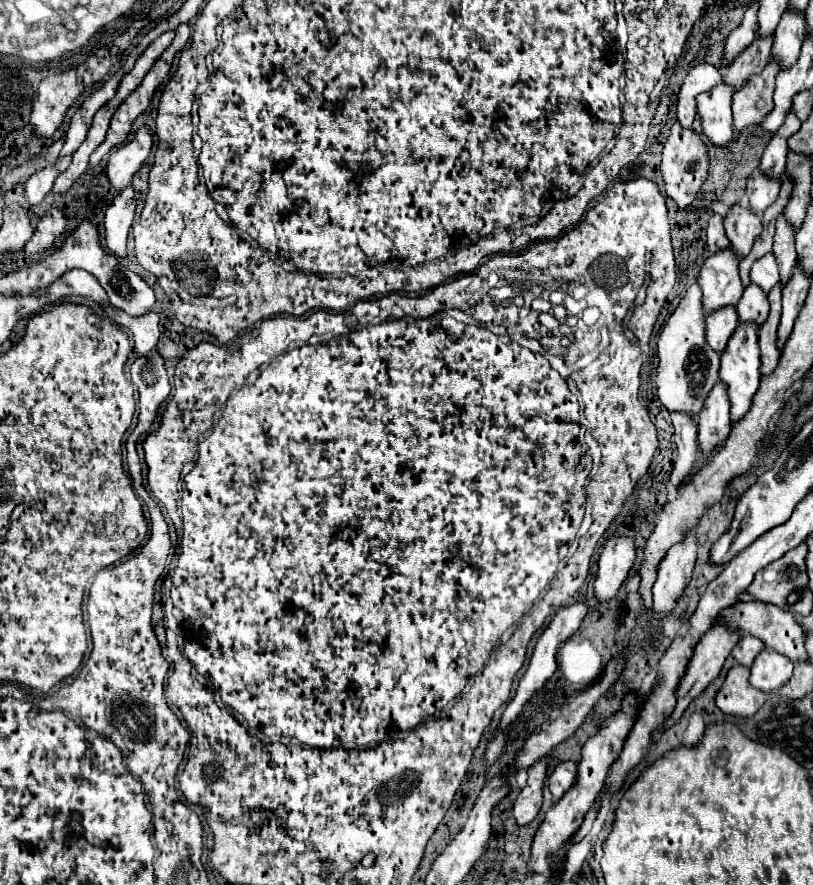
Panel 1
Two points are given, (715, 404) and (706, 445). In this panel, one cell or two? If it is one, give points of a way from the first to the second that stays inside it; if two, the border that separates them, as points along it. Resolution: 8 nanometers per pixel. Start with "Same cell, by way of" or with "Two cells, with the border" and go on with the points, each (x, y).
Same cell, by way of (707, 424)

